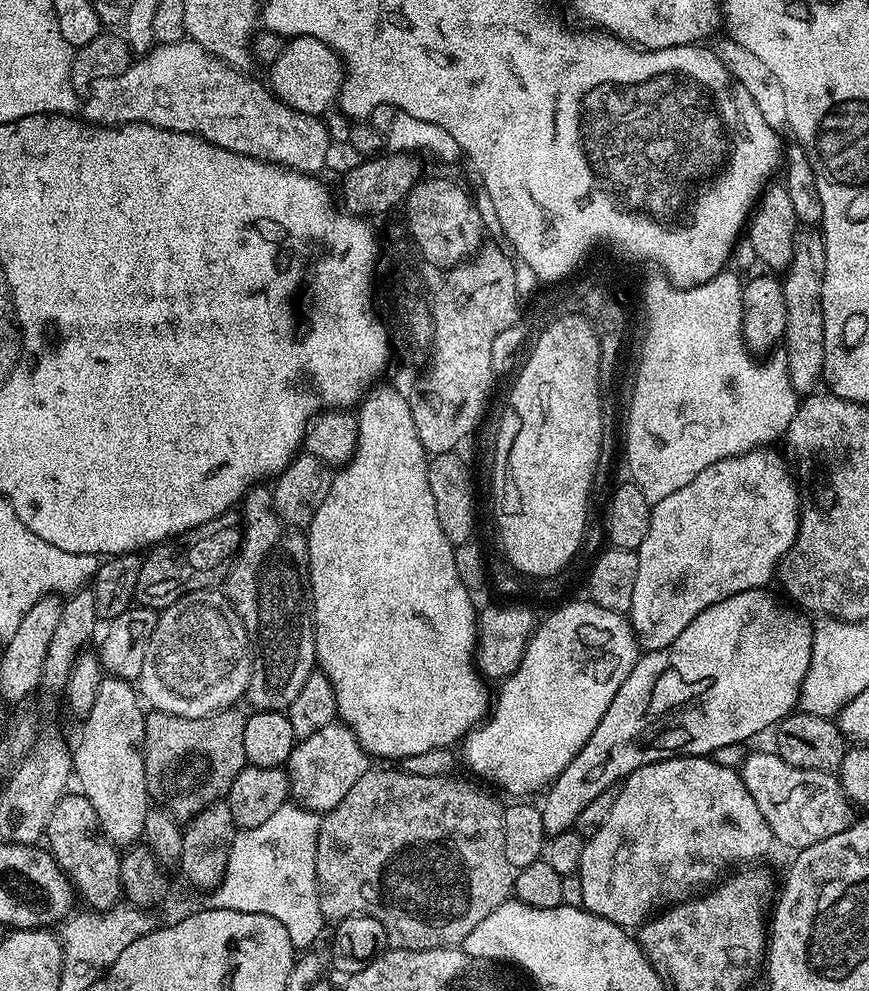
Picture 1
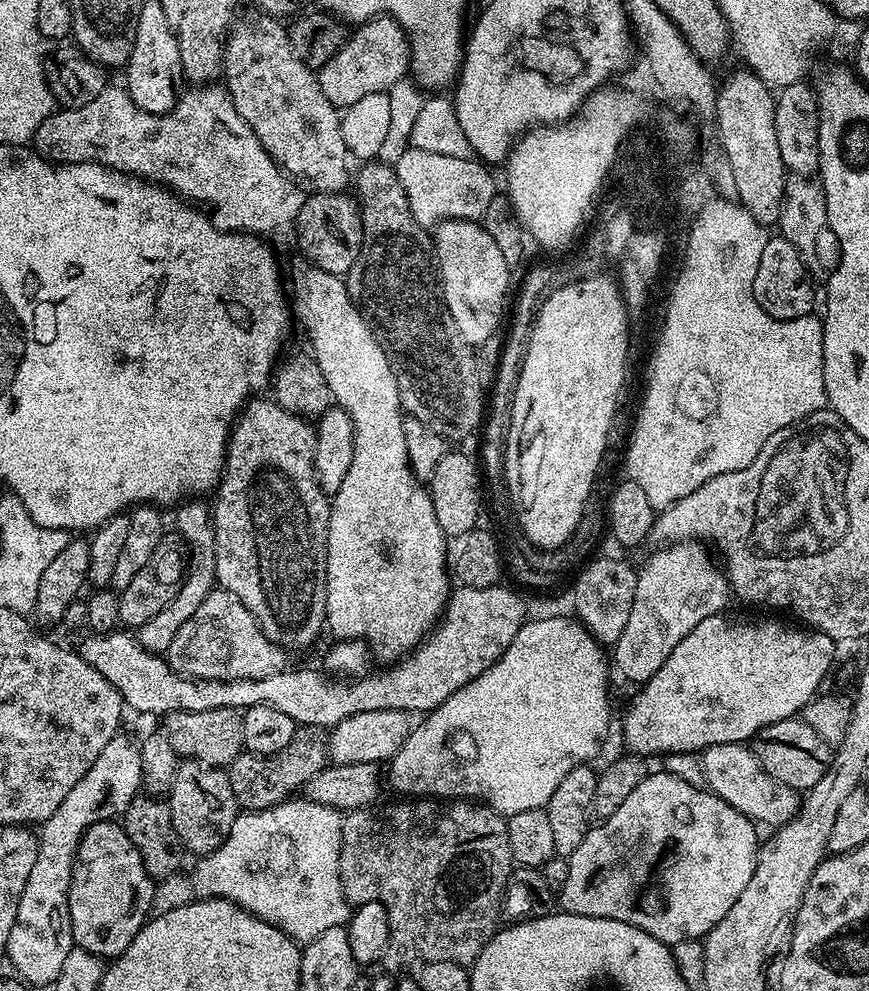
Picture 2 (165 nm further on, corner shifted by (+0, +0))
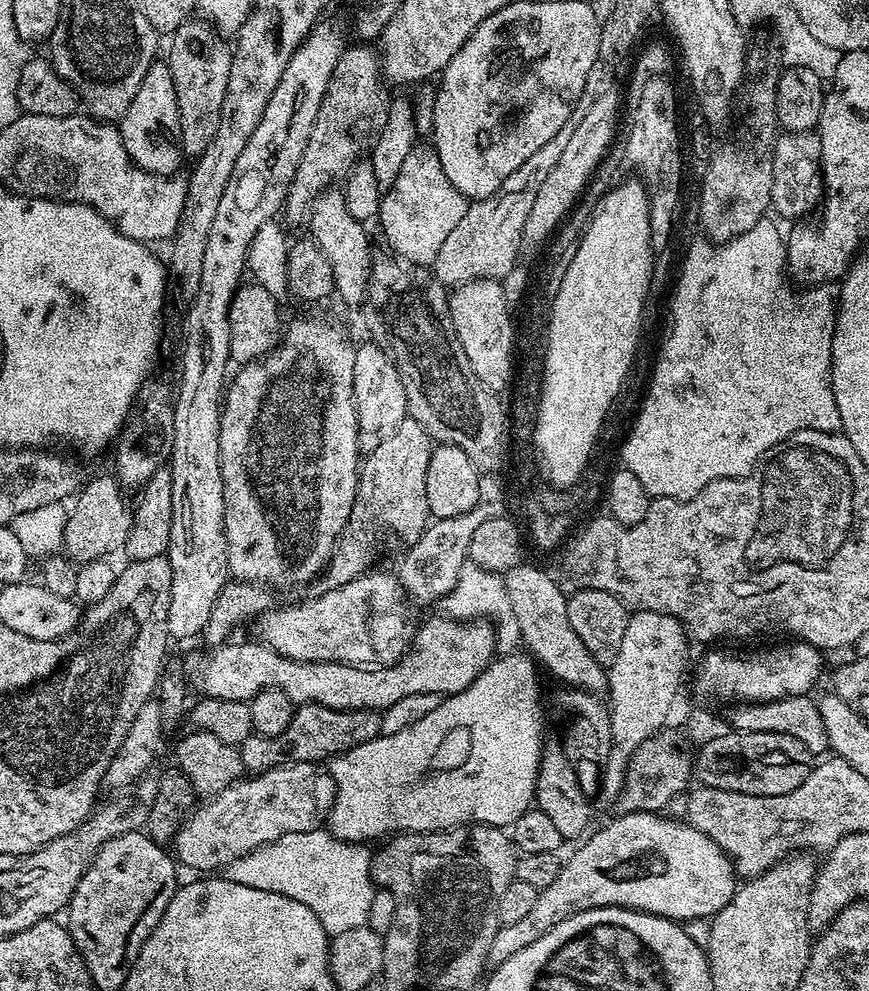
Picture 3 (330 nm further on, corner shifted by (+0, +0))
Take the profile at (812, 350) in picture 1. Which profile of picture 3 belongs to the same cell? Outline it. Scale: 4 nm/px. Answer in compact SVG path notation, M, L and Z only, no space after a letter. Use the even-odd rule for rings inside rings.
M781 131L775 137L772 149L772 181L770 182L771 211L777 217L785 216L791 222L800 222L812 211L815 213L821 207L824 199L824 173L820 163L822 146L820 133L785 132Z

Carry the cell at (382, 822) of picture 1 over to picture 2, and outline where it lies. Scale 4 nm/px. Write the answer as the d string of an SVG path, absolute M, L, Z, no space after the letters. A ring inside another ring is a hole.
M404 798L399 802L401 804L381 803L379 806L352 810L344 816L342 846L340 847L340 881L344 897L352 906L359 906L366 902L378 902L386 906L386 914L390 918L390 942L386 946L386 954L382 961L383 967L400 968L403 964L417 963L416 965L419 965L421 962L424 964L454 962L471 966L482 954L482 950L488 944L488 939L498 931L498 925L501 923L499 920L502 920L504 887L514 867L508 837L508 821L487 804L469 802L463 798Z

